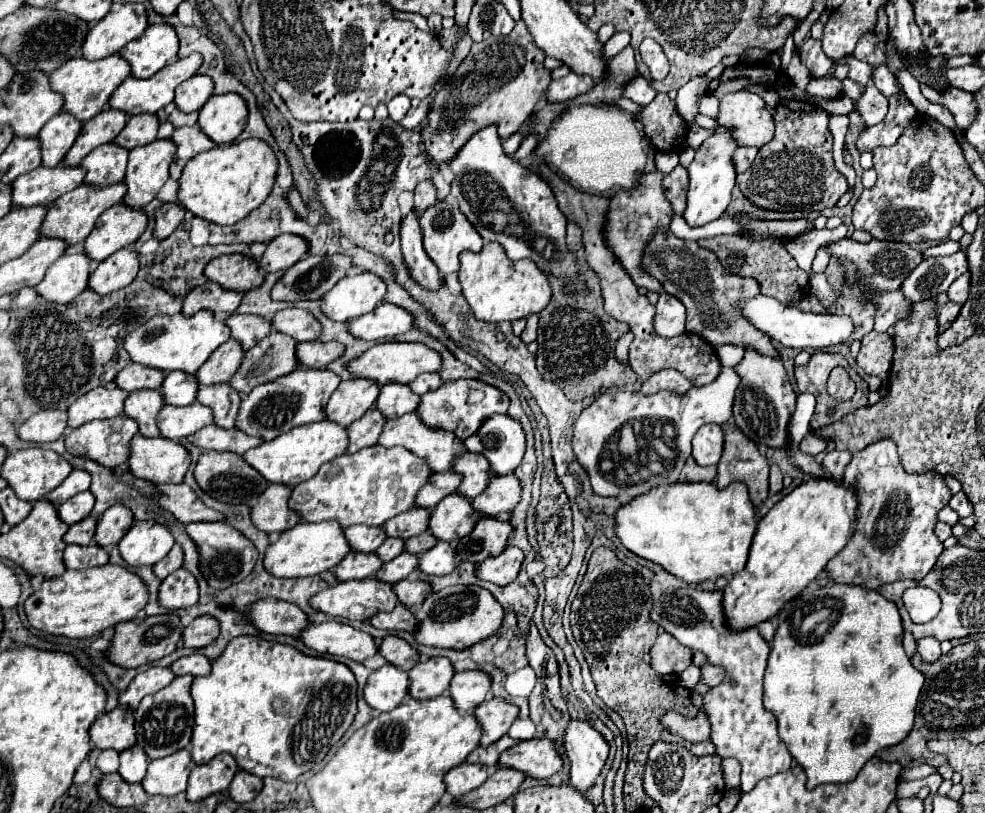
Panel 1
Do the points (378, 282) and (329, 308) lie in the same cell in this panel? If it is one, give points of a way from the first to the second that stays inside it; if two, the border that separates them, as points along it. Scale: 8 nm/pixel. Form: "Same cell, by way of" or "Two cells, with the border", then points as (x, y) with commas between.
Same cell, by way of (341, 294)

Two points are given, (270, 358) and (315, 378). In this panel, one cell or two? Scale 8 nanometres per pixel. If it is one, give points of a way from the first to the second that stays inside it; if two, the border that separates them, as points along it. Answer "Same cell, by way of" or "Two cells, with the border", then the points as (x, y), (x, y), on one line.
Two cells, with the border (243, 396), (251, 393), (252, 389), (255, 389), (258, 385), (276, 381), (278, 377), (289, 375), (301, 366)

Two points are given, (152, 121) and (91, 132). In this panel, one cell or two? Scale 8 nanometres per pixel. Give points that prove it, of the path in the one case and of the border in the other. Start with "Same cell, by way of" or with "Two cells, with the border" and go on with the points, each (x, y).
Two cells, with the border (115, 142), (116, 137), (122, 132), (122, 129), (124, 129), (124, 127), (126, 126), (126, 121), (129, 119), (129, 116)

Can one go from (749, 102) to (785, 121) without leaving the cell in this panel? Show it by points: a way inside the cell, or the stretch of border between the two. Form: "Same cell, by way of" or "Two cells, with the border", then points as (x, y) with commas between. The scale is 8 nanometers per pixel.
Two cells, with the border (759, 150), (762, 147), (764, 147), (764, 145), (770, 143), (770, 141), (772, 141), (772, 139), (774, 138), (775, 123), (773, 115)

